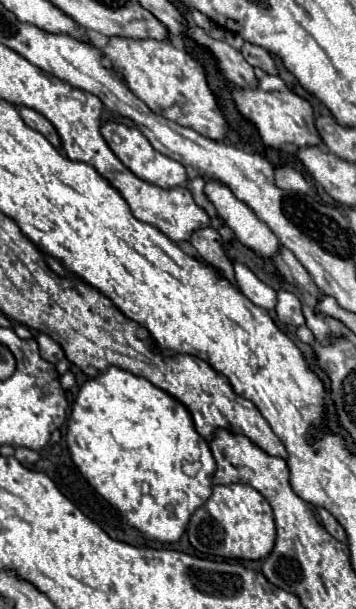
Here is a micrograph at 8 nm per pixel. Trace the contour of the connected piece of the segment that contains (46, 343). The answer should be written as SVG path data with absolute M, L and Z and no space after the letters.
M40 332L36 336L36 342L40 346L40 356L52 364L58 364L60 360L64 360L64 350L60 348L60 344L56 340L52 340L48 334Z

